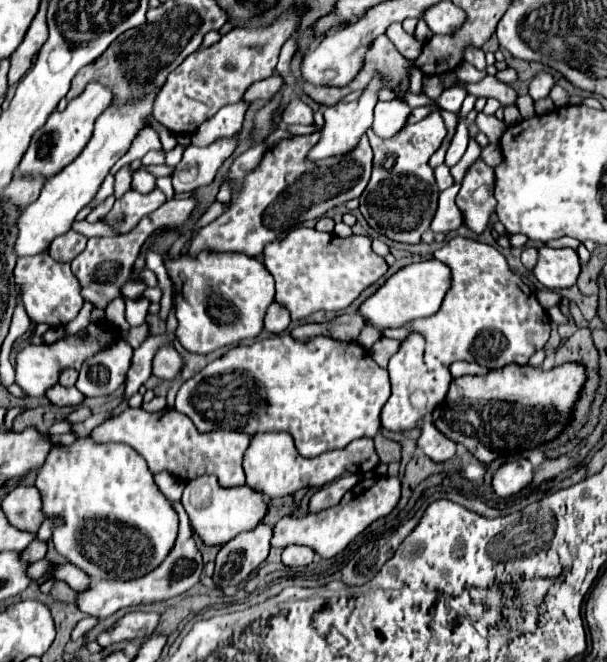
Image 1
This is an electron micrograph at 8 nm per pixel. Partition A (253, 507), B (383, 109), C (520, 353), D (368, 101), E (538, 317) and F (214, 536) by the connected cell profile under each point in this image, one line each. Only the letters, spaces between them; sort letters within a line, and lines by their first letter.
A F
B
C E
D

